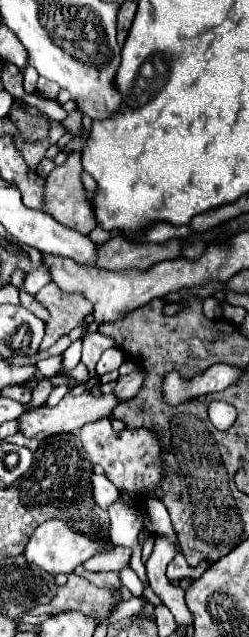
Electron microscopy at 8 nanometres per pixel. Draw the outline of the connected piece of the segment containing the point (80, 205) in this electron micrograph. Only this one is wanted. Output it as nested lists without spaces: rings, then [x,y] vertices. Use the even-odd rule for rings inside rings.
[[[72,152],[62,166],[56,166],[46,178],[46,208],[44,210],[50,216],[54,216],[58,222],[62,222],[82,234],[88,234],[96,226],[96,216],[94,216],[90,192],[86,192],[86,188],[82,184],[82,172],[84,172],[82,170],[82,152]]]

